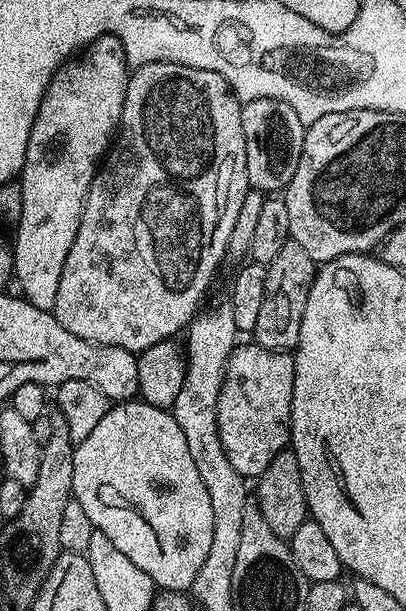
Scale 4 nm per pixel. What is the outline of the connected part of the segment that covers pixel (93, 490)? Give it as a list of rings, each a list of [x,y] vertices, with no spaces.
[[[143,400],[109,405],[94,432],[86,440],[75,443],[75,448],[72,496],[82,504],[93,527],[103,532],[118,552],[138,564],[161,591],[191,591],[194,576],[198,576],[198,568],[205,563],[214,541],[214,507],[190,456],[186,436],[182,436],[182,428],[178,428],[178,420],[174,420],[171,410],[151,406]]]

